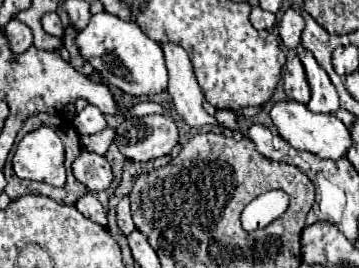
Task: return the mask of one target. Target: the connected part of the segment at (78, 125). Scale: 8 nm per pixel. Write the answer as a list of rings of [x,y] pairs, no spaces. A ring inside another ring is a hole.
[[[87,105],[81,113],[75,115],[73,125],[79,135],[93,135],[103,131],[107,127],[107,121],[105,121],[105,115],[95,105]]]

